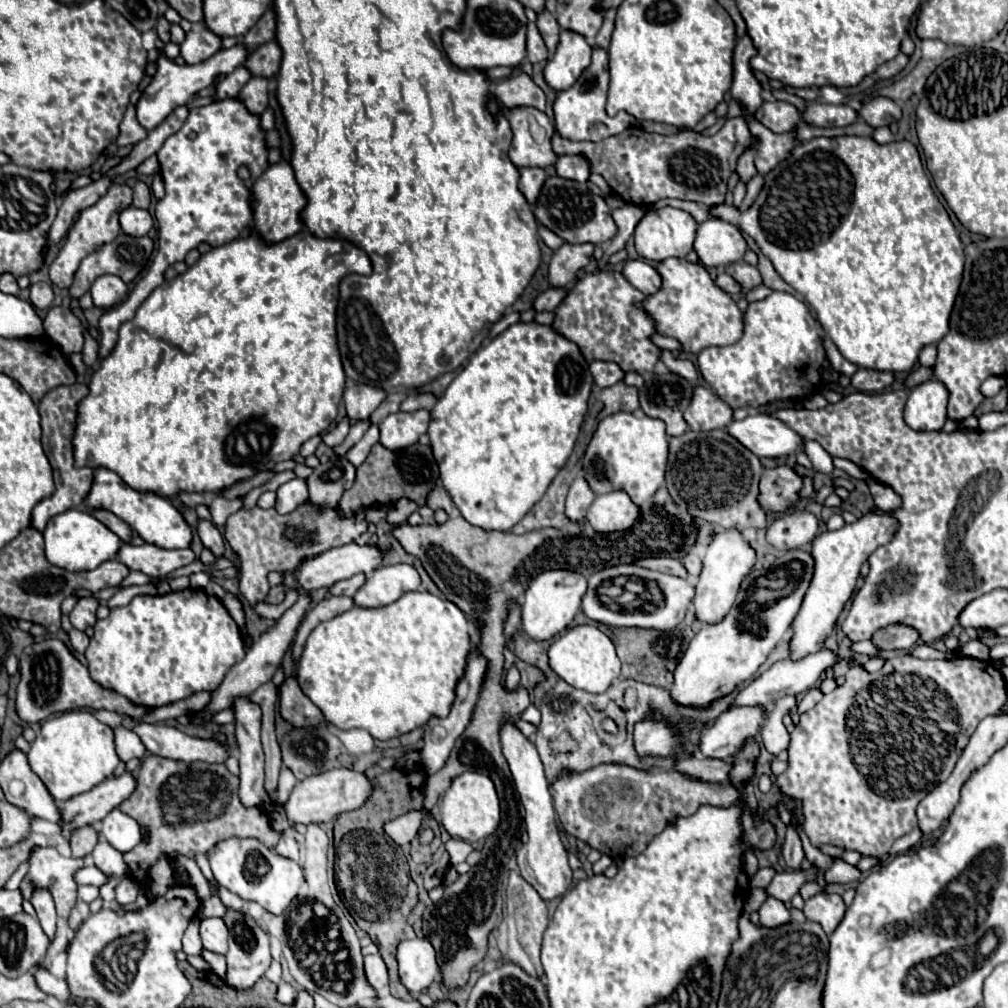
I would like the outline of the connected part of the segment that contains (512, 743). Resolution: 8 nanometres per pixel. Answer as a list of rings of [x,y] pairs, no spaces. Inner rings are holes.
[[[503,719],[499,737],[501,737],[503,755],[511,767],[515,787],[517,787],[517,793],[519,793],[525,809],[523,820],[529,840],[522,845],[522,848],[518,846],[516,850],[516,860],[521,870],[520,875],[535,888],[543,901],[553,901],[569,889],[569,885],[573,881],[573,869],[569,867],[569,853],[567,853],[567,849],[561,841],[559,829],[555,825],[553,799],[549,793],[549,783],[543,773],[543,763],[539,759],[535,745],[517,729],[517,725],[513,721]]]

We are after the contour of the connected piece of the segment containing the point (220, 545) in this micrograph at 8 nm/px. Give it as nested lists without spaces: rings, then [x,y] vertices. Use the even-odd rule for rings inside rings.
[[[199,521],[197,531],[199,531],[199,537],[201,537],[203,545],[205,545],[217,559],[221,559],[221,557],[225,555],[225,541],[223,541],[221,533],[217,531],[217,527],[215,527],[211,521]]]

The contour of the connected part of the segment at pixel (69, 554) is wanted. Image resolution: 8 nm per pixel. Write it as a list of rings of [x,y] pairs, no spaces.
[[[69,509],[53,517],[47,523],[43,537],[45,537],[45,555],[49,563],[69,571],[89,571],[101,565],[103,561],[115,559],[121,545],[119,537],[113,531],[109,531],[105,525],[101,525],[101,521],[97,521],[91,513],[83,509]]]

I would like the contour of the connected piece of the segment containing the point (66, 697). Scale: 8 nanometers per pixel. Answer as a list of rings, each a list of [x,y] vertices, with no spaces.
[[[45,639],[25,647],[19,657],[19,675],[21,679],[17,685],[15,709],[19,719],[25,723],[41,723],[51,715],[75,709],[109,709],[125,713],[129,717],[141,717],[147,713],[145,707],[133,705],[123,695],[97,685],[89,677],[87,667],[81,665],[59,639]]]

